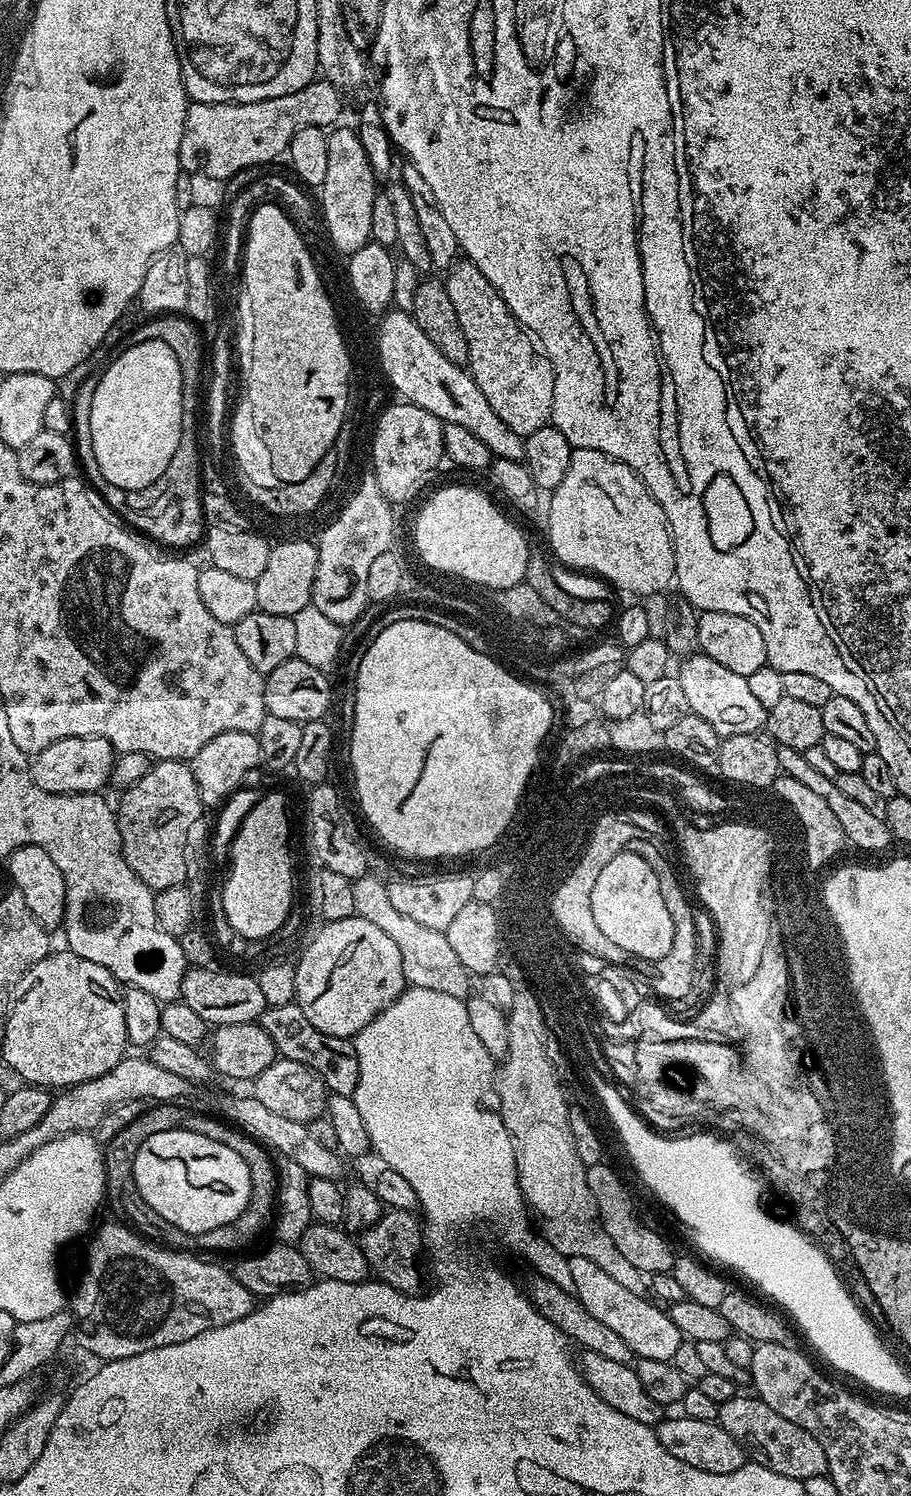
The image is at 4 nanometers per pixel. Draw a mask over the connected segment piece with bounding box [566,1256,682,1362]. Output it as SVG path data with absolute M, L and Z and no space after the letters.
M567 1257L568 1276L572 1279L571 1291L580 1305L584 1307L602 1326L610 1326L614 1334L618 1334L630 1346L633 1357L645 1360L666 1360L671 1362L682 1339L678 1326L670 1319L667 1311L659 1303L653 1302L648 1296L633 1294L625 1290L614 1278L609 1278L603 1270L598 1270L590 1258Z

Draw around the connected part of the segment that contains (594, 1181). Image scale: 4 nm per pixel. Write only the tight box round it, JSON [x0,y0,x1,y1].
[587,1162,674,1274]

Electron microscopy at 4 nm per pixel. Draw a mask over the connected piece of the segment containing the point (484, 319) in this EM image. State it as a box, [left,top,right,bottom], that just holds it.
[443,259,554,437]

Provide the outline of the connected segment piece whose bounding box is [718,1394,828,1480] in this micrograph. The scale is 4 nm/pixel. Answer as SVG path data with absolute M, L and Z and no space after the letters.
M755 1395L731 1396L726 1403L720 1405L718 1423L724 1427L726 1434L730 1434L730 1438L734 1438L743 1446L745 1453L755 1463L774 1470L774 1474L805 1480L818 1478L828 1471L826 1450L822 1450L818 1438L802 1430L802 1426L782 1418L782 1414L770 1410L770 1406L766 1406L766 1402L762 1402Z

